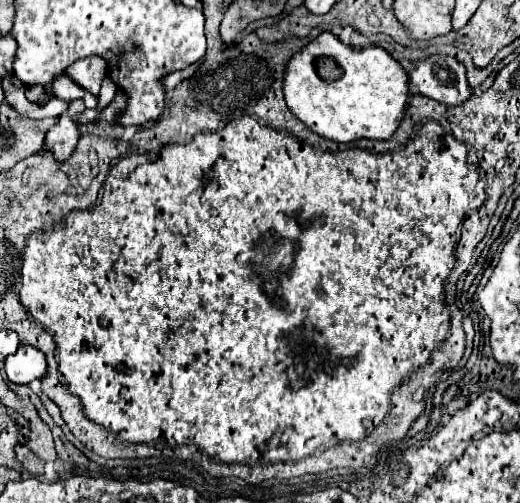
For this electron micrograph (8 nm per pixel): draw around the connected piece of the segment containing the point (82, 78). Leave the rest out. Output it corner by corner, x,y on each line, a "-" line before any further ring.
96,56
76,60
66,70
66,74
70,74
70,78
74,82
78,82
82,88
86,88
92,94
100,92
100,84
102,84
106,72
108,72
108,64
102,58
96,58

